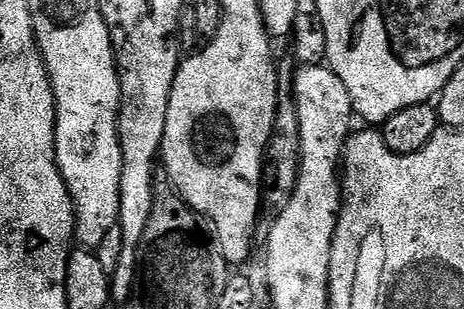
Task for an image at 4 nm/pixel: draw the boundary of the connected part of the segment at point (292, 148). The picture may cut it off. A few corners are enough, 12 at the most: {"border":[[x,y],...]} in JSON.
{"border":[[279,60],[278,106],[258,211],[264,243],[302,170],[296,65]]}

